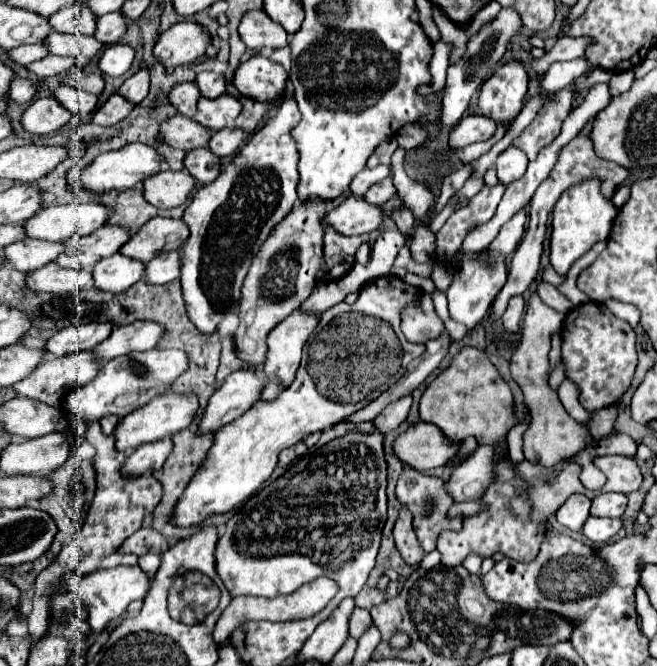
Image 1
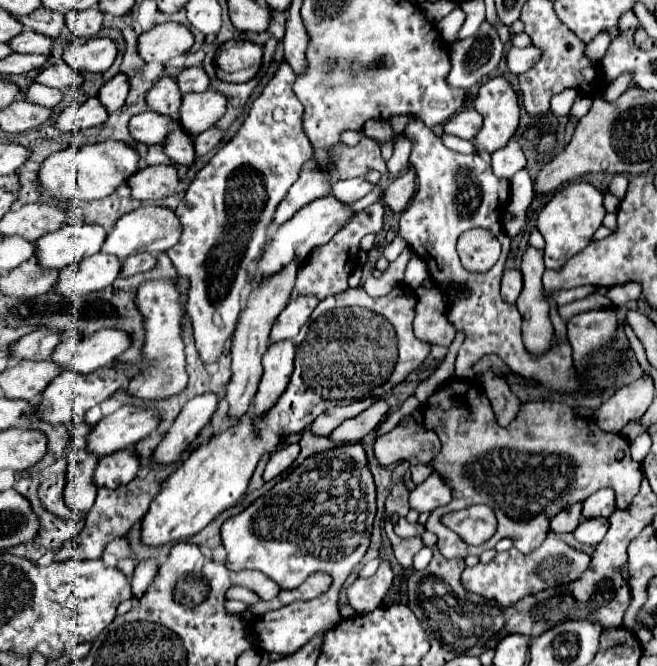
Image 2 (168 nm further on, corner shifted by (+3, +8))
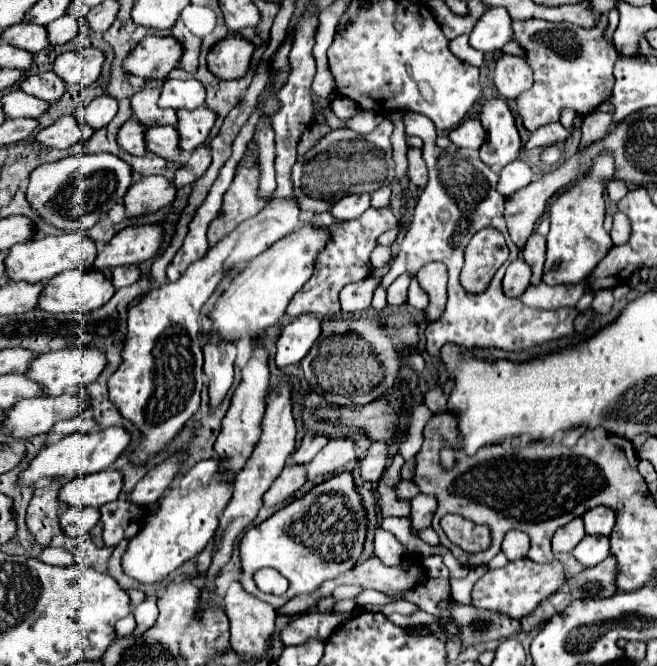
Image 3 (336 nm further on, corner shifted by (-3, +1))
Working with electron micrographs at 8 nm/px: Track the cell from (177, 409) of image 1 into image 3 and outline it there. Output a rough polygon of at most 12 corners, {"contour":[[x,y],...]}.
{"contour":[[112,426],[46,444],[18,486],[106,470],[130,444]]}

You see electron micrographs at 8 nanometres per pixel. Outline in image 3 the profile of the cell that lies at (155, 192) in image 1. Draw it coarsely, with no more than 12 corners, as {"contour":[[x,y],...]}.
{"contour":[[144,176],[124,196],[126,218],[170,206],[164,176]]}

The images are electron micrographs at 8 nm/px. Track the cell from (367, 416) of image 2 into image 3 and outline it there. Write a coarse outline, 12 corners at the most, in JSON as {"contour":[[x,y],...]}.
{"contour":[[350,440],[328,442],[306,466],[306,480],[356,462]]}

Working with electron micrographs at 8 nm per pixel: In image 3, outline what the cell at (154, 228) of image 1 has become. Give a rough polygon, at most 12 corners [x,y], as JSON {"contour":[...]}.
{"contour":[[154,226],[120,230],[94,260],[114,268],[150,260],[164,232]]}

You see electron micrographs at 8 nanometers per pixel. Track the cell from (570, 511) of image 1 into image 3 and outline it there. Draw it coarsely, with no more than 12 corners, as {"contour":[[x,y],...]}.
{"contour":[[572,520],[552,536],[552,552],[572,552],[584,538],[584,522]]}

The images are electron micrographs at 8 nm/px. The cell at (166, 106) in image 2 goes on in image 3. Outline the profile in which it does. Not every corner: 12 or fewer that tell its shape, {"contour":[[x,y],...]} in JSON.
{"contour":[[158,88],[130,98],[134,116],[148,128],[176,126],[176,112],[160,108]]}

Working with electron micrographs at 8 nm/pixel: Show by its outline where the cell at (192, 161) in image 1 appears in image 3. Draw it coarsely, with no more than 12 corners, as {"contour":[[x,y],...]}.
{"contour":[[174,126],[146,128],[146,150],[178,162]]}

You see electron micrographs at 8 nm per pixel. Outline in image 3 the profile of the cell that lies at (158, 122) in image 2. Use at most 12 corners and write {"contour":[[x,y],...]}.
{"contour":[[136,120],[122,124],[116,142],[128,154],[142,156],[144,128]]}

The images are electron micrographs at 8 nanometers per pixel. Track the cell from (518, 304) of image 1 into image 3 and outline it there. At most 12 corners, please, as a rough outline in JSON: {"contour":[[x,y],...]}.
{"contour":[[516,258],[504,276],[504,294],[518,298],[530,284],[530,268]]}

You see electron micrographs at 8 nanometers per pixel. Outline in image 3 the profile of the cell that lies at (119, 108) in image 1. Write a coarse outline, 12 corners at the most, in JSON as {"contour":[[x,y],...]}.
{"contour":[[62,116],[40,130],[36,142],[66,150],[92,136],[74,116]]}

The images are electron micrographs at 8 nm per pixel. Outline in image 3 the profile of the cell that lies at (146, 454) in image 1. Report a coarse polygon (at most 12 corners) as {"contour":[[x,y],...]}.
{"contour":[[108,468],[58,490],[68,508],[100,508],[118,498],[122,474]]}

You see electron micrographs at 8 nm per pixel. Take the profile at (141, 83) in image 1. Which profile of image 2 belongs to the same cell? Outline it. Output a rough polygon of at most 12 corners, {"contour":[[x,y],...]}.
{"contour":[[118,73],[98,97],[114,113],[130,93],[130,77]]}

